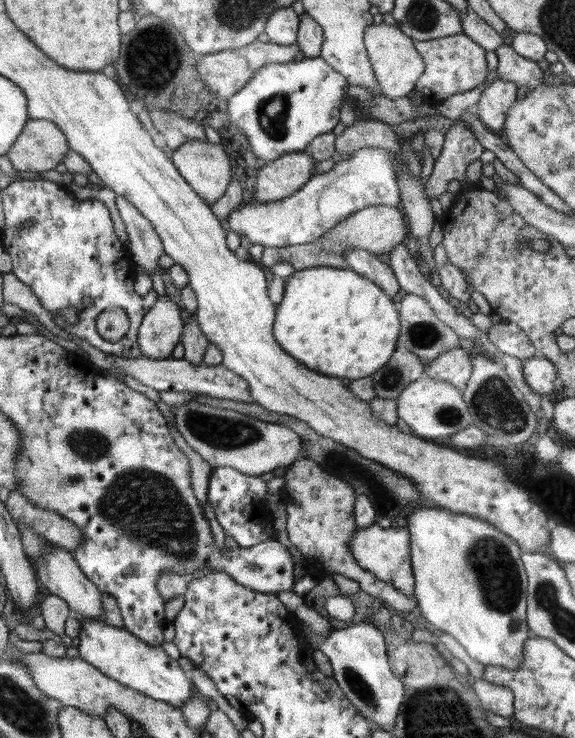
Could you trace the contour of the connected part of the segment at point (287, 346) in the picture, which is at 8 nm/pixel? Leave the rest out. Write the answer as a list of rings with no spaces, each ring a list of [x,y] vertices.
[[[328,266],[295,270],[273,325],[278,344],[307,368],[351,380],[371,376],[390,360],[400,330],[398,307],[382,288],[354,270]]]

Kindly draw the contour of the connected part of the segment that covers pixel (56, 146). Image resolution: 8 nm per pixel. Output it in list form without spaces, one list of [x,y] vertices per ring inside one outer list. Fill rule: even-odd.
[[[28,118],[22,134],[10,145],[6,156],[14,170],[40,173],[62,163],[68,149],[66,136],[54,122]]]

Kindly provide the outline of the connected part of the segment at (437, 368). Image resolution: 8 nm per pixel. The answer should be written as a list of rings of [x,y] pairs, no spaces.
[[[462,348],[440,354],[425,366],[425,373],[434,380],[452,384],[462,393],[472,375],[469,355]]]

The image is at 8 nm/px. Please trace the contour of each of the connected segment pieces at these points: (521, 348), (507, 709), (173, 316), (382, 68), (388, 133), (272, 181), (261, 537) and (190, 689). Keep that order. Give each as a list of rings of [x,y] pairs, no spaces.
[[[502,320],[499,324],[492,324],[488,330],[488,337],[503,354],[522,362],[535,357],[536,350],[532,347],[530,338],[512,322]]]
[[[483,678],[476,679],[471,688],[475,691],[486,710],[490,710],[498,716],[514,720],[514,696],[510,690],[492,684]]]
[[[166,295],[154,302],[154,307],[147,310],[137,335],[140,353],[153,360],[171,357],[174,347],[181,342],[182,320],[185,314]]]
[[[386,23],[368,25],[364,29],[364,44],[374,78],[380,86],[381,94],[392,100],[409,96],[420,75],[424,72],[425,64],[418,50],[414,46],[414,40],[406,36],[398,27]]]
[[[362,120],[354,126],[348,126],[341,135],[336,136],[335,152],[346,156],[354,155],[360,148],[384,148],[392,153],[398,153],[400,138],[392,126],[382,120]]]
[[[292,152],[259,168],[256,182],[256,202],[280,200],[295,193],[312,177],[316,160],[310,154]]]
[[[230,466],[213,469],[210,475],[207,499],[214,510],[225,536],[230,536],[240,548],[250,548],[254,544],[277,540],[278,530],[264,500],[268,496],[268,484],[259,475],[248,476]]]
[[[80,618],[80,658],[92,664],[102,674],[120,682],[128,688],[134,688],[154,700],[162,700],[176,708],[182,708],[192,696],[196,696],[195,685],[189,675],[180,667],[178,661],[172,659],[161,645],[146,644],[125,628],[110,626],[104,621]]]

